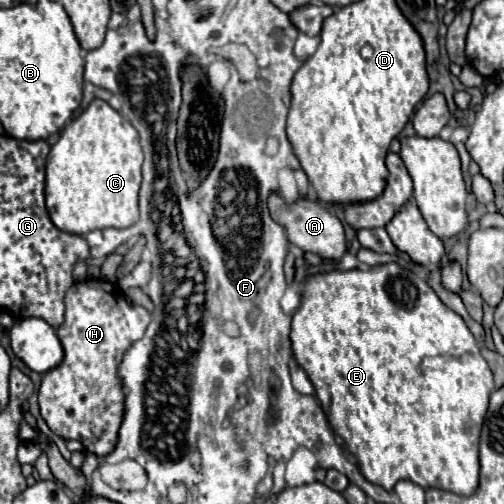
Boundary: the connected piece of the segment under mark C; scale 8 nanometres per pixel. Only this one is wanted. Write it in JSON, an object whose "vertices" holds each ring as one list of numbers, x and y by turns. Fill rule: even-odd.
{"vertices":[[91,100,91,104,71,120,61,138,55,142,47,156,47,176,45,176,45,202,51,222,69,234,87,234,91,230,103,228,127,228,139,220,139,186,141,186,141,164,143,152,139,146,139,134,115,108,105,100]]}

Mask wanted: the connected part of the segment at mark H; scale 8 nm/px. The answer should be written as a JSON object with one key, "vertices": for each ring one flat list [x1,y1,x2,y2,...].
{"vertices":[[103,278,75,282,65,294,65,322,57,328,57,336,63,344,63,362,43,376,39,388,39,408,47,426,63,440,79,440,87,452,105,456,115,446,115,436,119,430,119,420,123,420,123,390,117,378,117,366,131,346,145,334,151,314,143,306,129,304,117,284]]}

